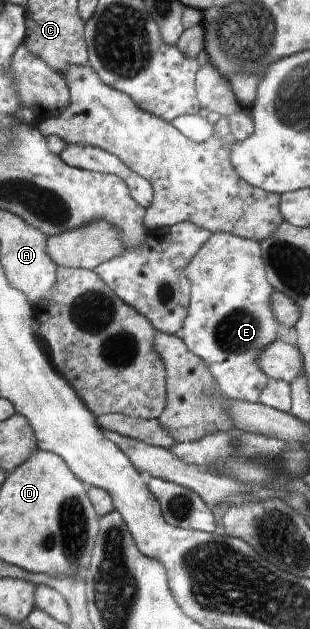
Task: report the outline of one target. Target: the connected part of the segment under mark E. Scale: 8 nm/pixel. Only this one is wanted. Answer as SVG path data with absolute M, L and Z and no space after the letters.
M212 233L209 239L186 270L191 280L192 299L184 326L177 335L205 361L224 396L258 403L261 392L270 382L269 376L259 365L260 355L265 347L278 340L278 328L281 324L273 308L276 290L267 276L261 243L230 233Z

